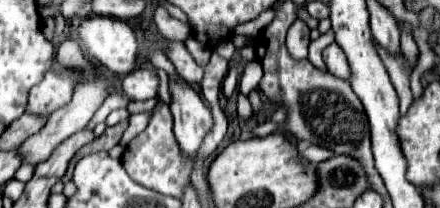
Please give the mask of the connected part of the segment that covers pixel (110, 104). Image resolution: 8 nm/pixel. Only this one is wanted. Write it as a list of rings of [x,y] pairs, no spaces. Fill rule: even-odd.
[[[113,92],[113,94],[109,94],[107,98],[105,98],[105,102],[101,104],[101,108],[99,108],[99,112],[95,114],[95,118],[87,124],[89,128],[95,128],[99,122],[103,122],[107,116],[109,116],[109,112],[113,112],[115,108],[125,108],[129,104],[129,98],[127,96],[123,96],[123,94],[117,94],[117,92]]]

